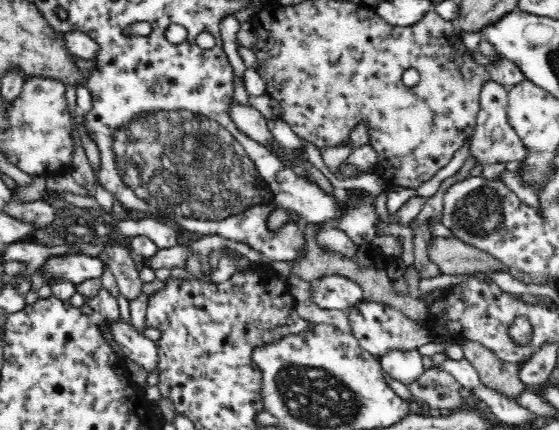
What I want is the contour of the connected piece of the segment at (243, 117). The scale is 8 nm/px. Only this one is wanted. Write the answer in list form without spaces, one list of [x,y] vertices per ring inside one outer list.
[[[234,102],[231,112],[234,122],[240,127],[242,132],[248,133],[254,140],[261,141],[268,147],[273,140],[268,124],[269,119],[259,110],[249,105],[239,105]]]

